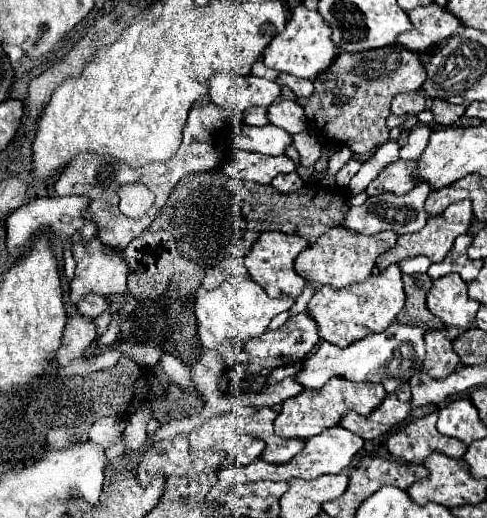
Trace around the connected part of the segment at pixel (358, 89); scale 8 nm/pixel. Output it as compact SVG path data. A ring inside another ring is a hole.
M394 43L362 53L340 53L334 63L314 79L314 93L298 99L308 119L308 131L320 139L346 145L352 153L368 153L376 145L388 141L386 117L390 115L390 101L398 93L414 93L426 79L424 65L414 51Z

